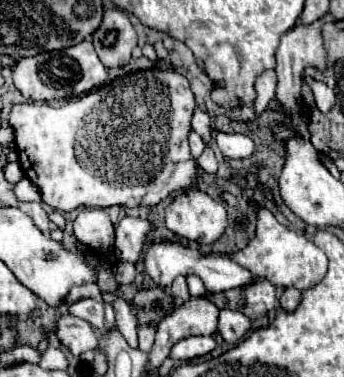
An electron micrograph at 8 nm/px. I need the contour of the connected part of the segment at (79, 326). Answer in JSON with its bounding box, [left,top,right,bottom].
[53,314,97,354]

